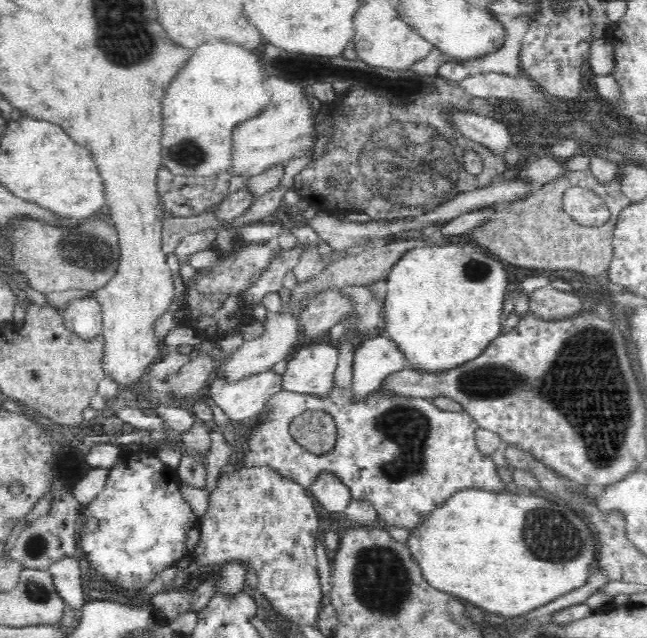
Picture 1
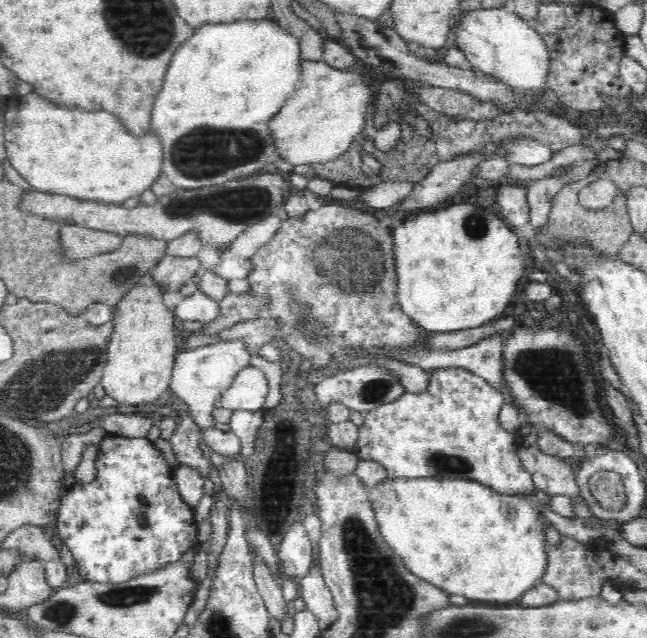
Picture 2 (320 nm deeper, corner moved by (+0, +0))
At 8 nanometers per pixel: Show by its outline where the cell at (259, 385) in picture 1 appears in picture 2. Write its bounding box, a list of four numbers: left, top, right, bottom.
[220,367,268,411]

